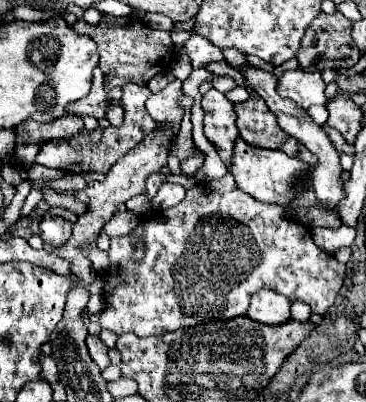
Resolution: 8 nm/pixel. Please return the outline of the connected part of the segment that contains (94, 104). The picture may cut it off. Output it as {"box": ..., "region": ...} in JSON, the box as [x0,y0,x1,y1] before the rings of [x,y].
{"box":[67,67,113,119],"region":[[[99,67],[93,69],[93,85],[87,97],[69,103],[67,105],[67,113],[73,115],[93,115],[95,119],[103,119],[107,115],[107,109],[113,105],[113,99],[109,99],[109,95],[105,93],[105,85],[103,85],[103,71]]]}

